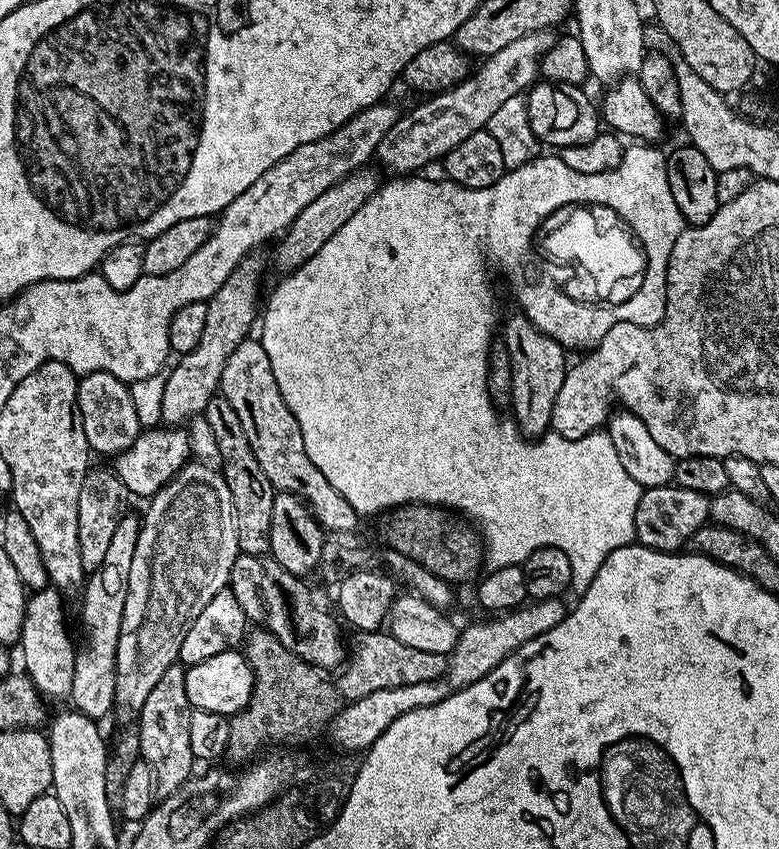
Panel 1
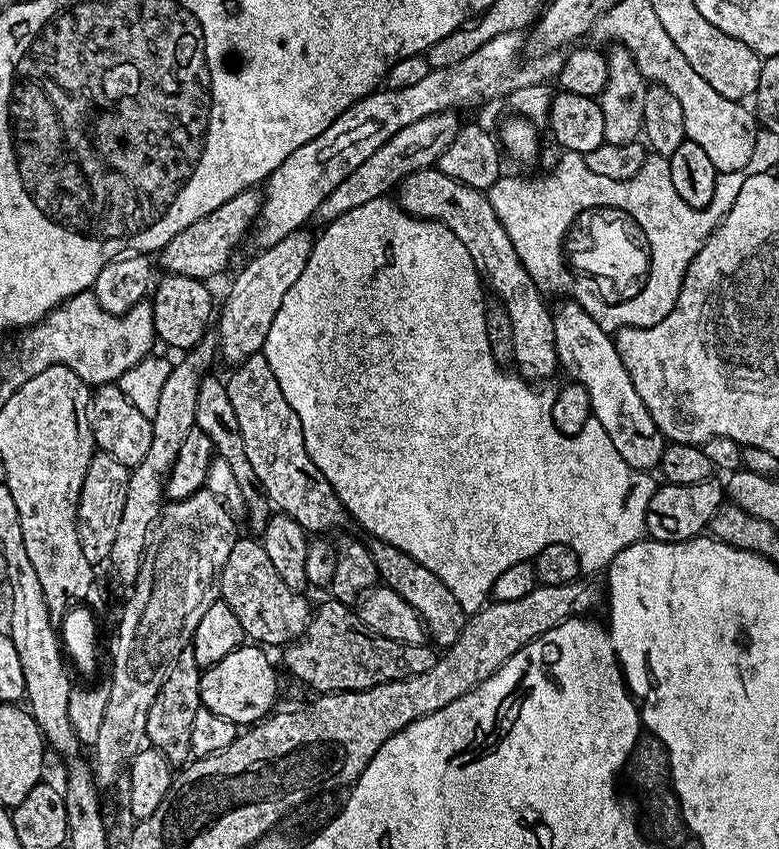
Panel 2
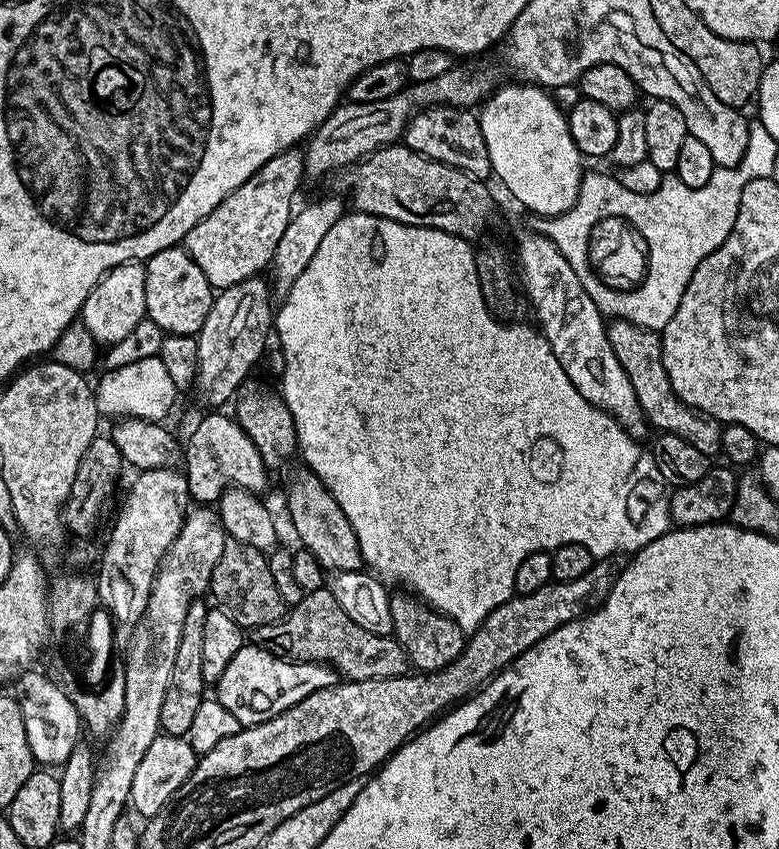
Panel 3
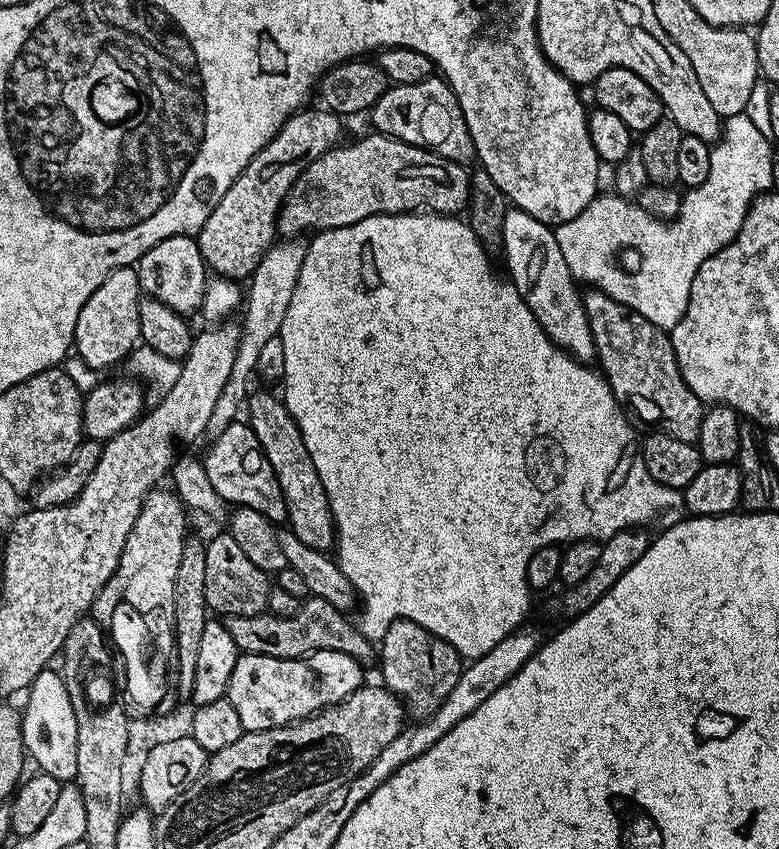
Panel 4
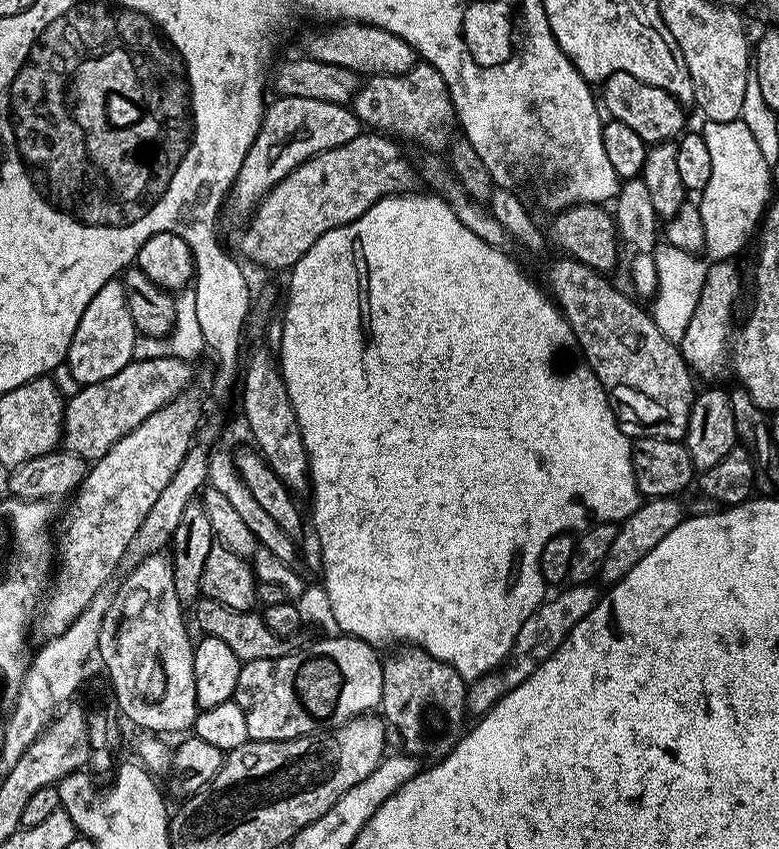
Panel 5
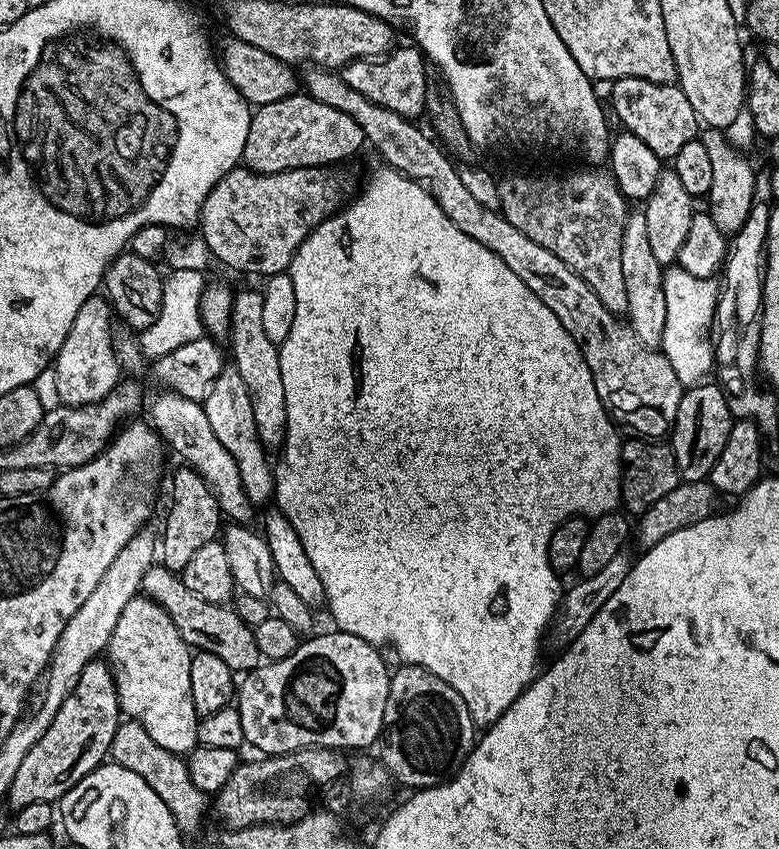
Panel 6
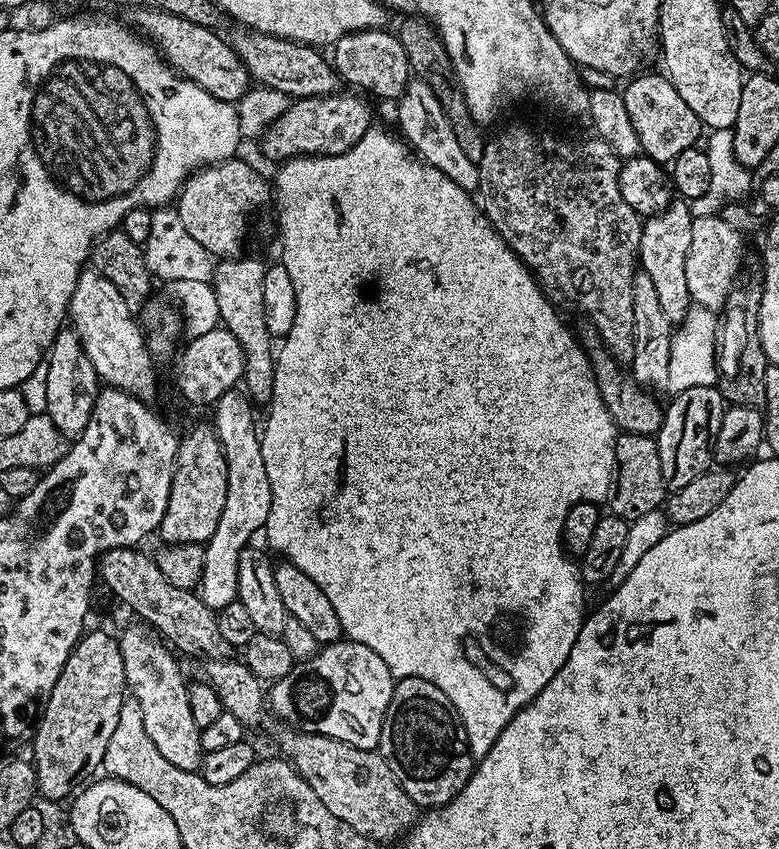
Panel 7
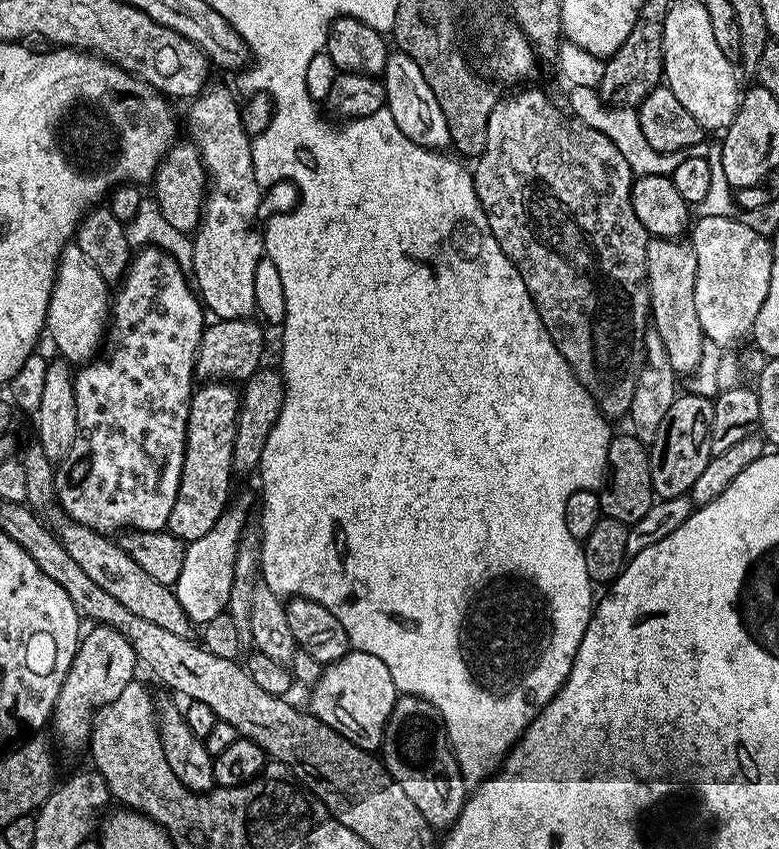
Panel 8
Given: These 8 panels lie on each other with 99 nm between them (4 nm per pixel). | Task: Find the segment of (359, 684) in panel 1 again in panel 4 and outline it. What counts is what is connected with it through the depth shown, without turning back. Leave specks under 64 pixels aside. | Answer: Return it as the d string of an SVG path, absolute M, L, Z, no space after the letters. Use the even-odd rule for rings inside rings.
M313 596L305 599L300 605L298 614L290 618L282 618L271 614L259 616L229 616L226 623L230 630L230 638L244 654L258 654L283 660L299 660L318 650L338 650L342 654L350 654L350 658L367 662L373 659L374 644L367 640L355 623L347 620L345 613L339 608L330 606L322 598Z

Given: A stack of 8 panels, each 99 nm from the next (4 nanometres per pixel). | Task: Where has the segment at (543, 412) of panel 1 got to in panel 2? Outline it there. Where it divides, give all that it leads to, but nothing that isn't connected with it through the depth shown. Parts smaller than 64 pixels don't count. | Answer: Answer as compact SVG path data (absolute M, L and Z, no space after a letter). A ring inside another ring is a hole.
M433 166L412 172L399 185L398 203L410 216L421 220L436 220L445 224L466 246L470 262L486 278L487 287L499 304L510 314L510 327L514 333L514 368L525 381L544 380L558 372L560 359L554 346L553 309L544 305L544 298L510 242L510 234L502 226L494 206L481 189L471 188L440 172ZM489 284L489 285L488 285ZM517 368L517 369L516 369Z

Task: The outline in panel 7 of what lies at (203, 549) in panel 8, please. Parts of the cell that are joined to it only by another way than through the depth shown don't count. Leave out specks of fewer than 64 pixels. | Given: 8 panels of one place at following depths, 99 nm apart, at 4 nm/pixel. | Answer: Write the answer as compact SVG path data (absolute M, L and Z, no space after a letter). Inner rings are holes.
M240 390L222 394L222 398L218 398L211 409L210 423L216 430L216 437L226 458L226 506L222 506L222 518L218 518L218 527L214 534L204 544L198 595L200 601L213 610L236 599L238 558L242 550L253 543L252 535L267 525L270 514L270 478L266 478L266 462L262 462L258 420L256 424L256 416L252 411L252 401Z

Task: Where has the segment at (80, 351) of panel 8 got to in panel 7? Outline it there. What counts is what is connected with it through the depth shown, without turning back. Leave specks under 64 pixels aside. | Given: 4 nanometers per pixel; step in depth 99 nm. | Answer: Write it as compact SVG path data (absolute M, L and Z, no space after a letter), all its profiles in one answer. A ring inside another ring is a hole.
M95 270L81 272L68 303L68 316L97 377L109 388L129 392L145 402L151 401L156 392L154 358L148 353L139 319L126 306L114 282Z

